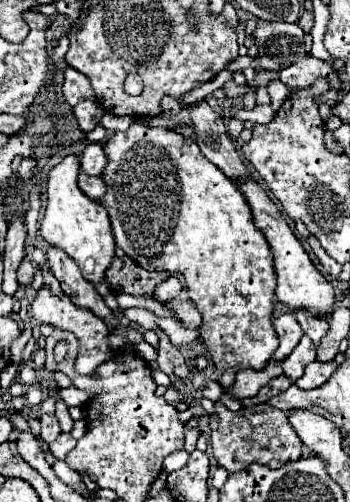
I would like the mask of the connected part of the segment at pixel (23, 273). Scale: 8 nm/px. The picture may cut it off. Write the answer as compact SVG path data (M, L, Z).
M24 260L18 268L18 282L20 282L20 286L28 288L32 284L32 280L34 280L34 266L30 260Z

